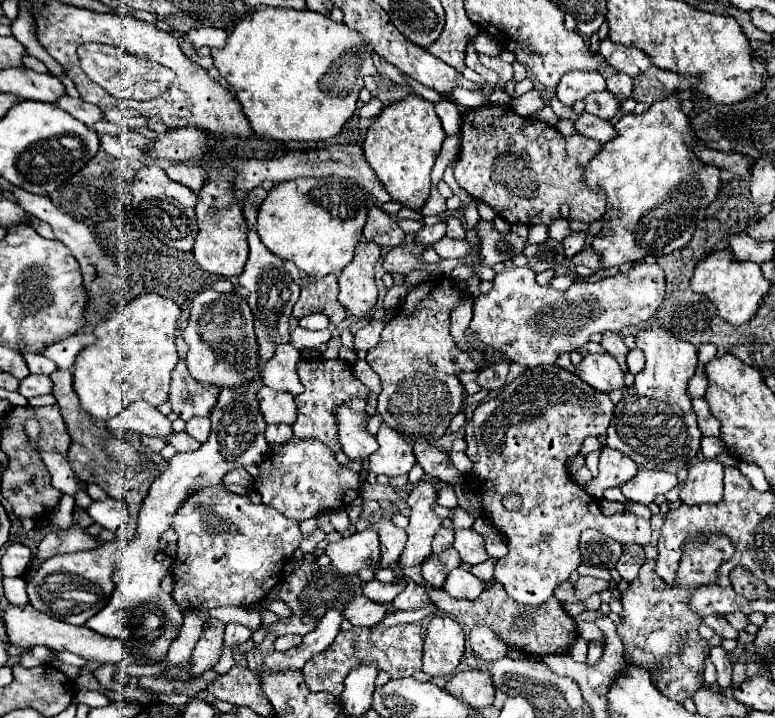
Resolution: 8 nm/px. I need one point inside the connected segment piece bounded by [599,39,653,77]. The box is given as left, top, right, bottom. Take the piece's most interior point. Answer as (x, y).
(630, 60)

